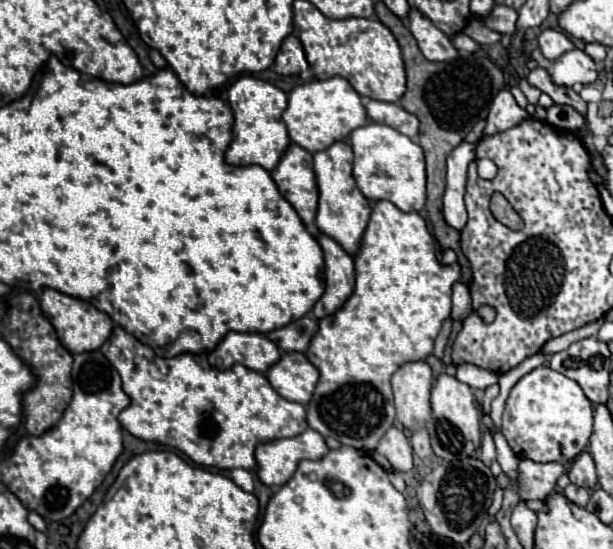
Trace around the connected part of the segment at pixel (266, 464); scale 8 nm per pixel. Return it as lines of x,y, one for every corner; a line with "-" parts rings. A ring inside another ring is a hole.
312,428
296,438
282,438
260,444
256,448
258,478
266,486
282,486
292,478
300,460
320,460
328,450
330,448
326,446
324,436

